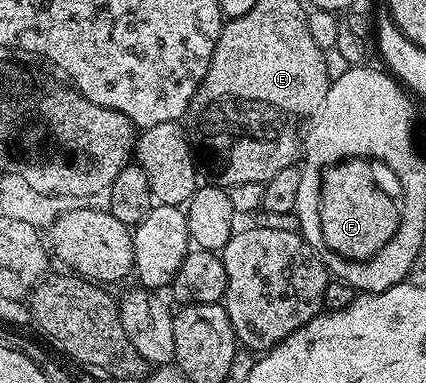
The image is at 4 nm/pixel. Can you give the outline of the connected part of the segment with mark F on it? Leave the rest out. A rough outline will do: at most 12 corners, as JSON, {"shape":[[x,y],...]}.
{"shape":[[344,159],[318,198],[326,247],[356,263],[398,228],[393,169]]}

